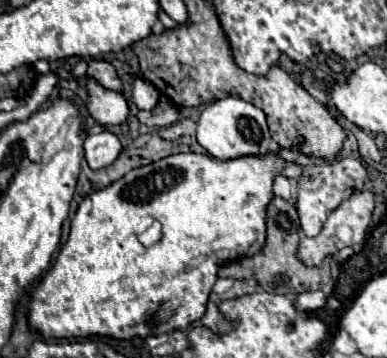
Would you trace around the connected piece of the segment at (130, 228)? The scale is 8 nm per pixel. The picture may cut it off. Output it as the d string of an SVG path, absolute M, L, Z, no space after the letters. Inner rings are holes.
M193 152L175 154L135 168L109 188L89 194L77 208L69 240L61 246L53 268L33 290L29 302L29 326L45 338L85 338L97 334L117 340L187 330L191 322L205 314L211 286L217 280L219 262L247 256L247 250L257 242L257 224L261 222L265 244L265 214L273 198L273 180L291 164L293 162L283 160L279 152L233 160L215 160ZM145 216L159 220L163 234L161 240L149 248L139 244L135 236L137 222ZM219 250L225 252L225 260L211 260Z

